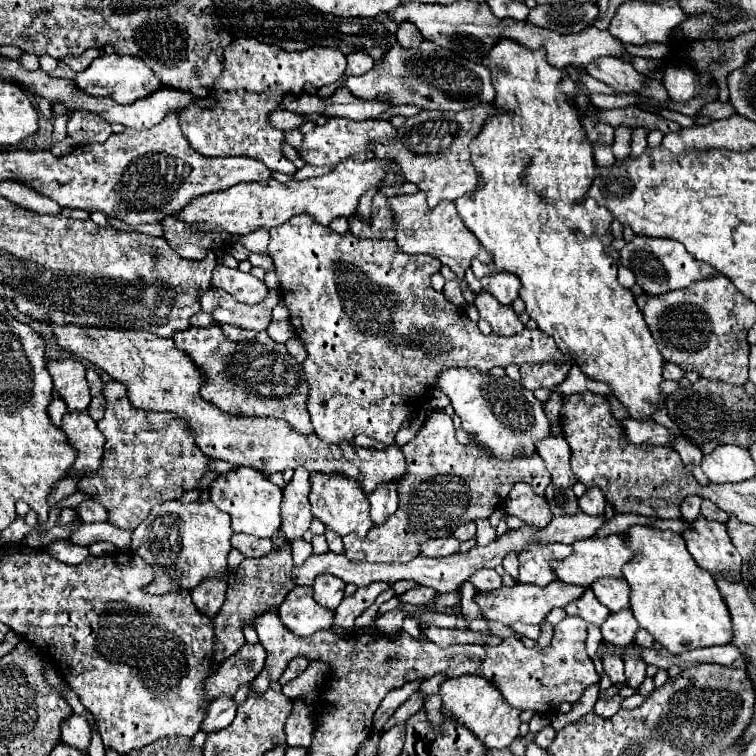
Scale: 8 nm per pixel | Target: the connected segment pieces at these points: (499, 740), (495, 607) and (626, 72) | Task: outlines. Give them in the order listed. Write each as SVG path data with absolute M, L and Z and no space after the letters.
M459 676L459 678L447 678L439 686L441 706L443 714L449 716L449 720L457 720L459 724L465 724L473 736L477 736L487 748L507 748L517 736L519 736L519 710L509 708L497 688L487 682L481 676Z
M553 580L551 584L547 584L545 588L541 586L527 586L517 582L513 588L499 588L493 592L485 592L485 594L477 594L475 602L479 604L483 616L491 618L491 620L499 620L505 626L511 626L513 622L523 622L523 624L543 624L545 616L553 610L553 608L565 608L569 602L577 600L581 594L585 592L583 586L575 586L575 584L565 584L561 580Z
M603 56L601 60L593 60L593 64L587 64L585 70L589 76L605 82L617 92L639 92L645 82L645 76L635 72L635 68L629 62L613 60L613 56Z

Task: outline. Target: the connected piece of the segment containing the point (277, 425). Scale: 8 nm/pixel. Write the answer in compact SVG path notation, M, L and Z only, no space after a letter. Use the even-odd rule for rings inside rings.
M45 322L59 344L61 350L71 352L79 358L89 360L97 368L105 370L113 380L125 384L135 408L147 412L173 412L183 418L197 442L197 446L215 460L225 460L231 464L253 466L263 474L285 472L285 468L305 468L309 472L337 474L343 472L361 484L363 492L369 494L385 482L397 482L407 472L407 462L397 448L397 444L387 446L387 450L361 448L351 442L327 444L317 434L301 436L289 428L285 420L277 418L257 418L257 416L233 416L221 412L211 402L199 396L199 384L203 382L201 370L189 360L185 352L175 348L173 338L161 338L143 330L115 330L97 326L57 326Z

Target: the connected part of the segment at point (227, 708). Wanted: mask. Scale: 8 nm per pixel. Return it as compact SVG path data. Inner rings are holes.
M217 698L213 700L213 704L209 706L209 712L205 714L205 720L201 722L201 732L205 734L211 734L211 732L217 732L221 728L227 728L233 718L235 718L235 702L233 698Z

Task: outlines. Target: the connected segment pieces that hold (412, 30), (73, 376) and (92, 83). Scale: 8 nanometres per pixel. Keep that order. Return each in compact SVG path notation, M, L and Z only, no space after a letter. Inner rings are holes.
M403 24L397 30L397 42L401 48L417 48L417 44L421 44L423 38L419 36L419 32L413 24Z
M79 358L49 360L49 374L67 408L71 412L85 412L91 400L89 384L85 380L85 364Z
M109 54L93 60L87 70L77 74L75 84L79 90L85 90L91 96L113 98L117 104L133 104L145 96L151 96L157 88L163 86L159 76L151 68L147 68L147 64L139 56L121 56L121 54Z

